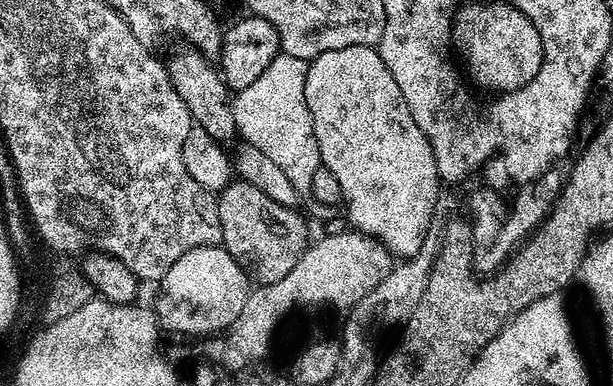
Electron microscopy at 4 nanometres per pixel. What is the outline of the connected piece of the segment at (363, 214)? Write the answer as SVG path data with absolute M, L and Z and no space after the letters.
M351 46L322 52L311 59L306 76L306 108L310 108L321 163L334 172L342 187L343 205L348 206L348 218L352 221L349 223L361 234L376 238L397 259L414 257L433 225L432 213L437 213L442 197L442 179L430 140L426 140L422 128L410 116L406 96L402 96L394 76L390 76L390 68L382 64L379 49Z

